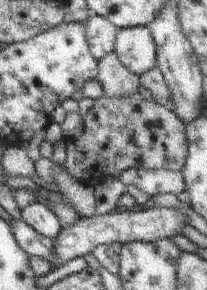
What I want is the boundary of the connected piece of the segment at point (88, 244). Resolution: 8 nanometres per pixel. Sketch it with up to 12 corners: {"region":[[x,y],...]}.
{"region":[[118,209],[54,238],[52,270],[99,245],[181,234],[183,209]]}

